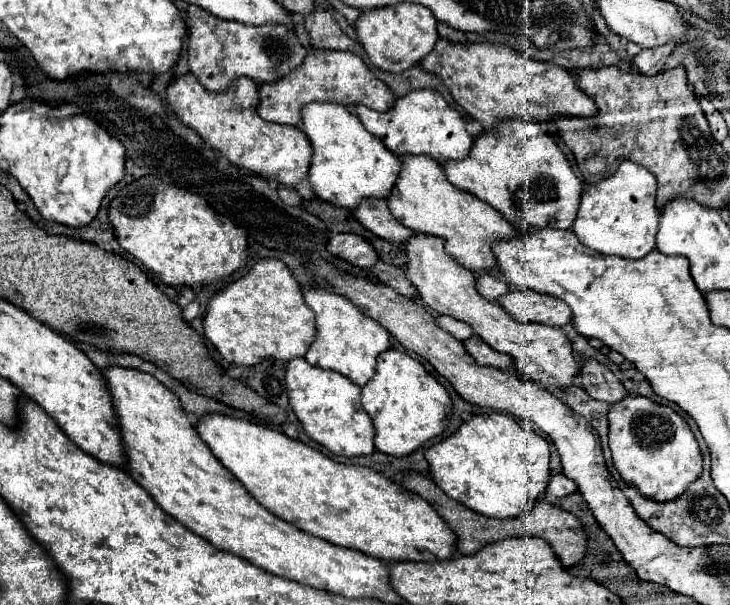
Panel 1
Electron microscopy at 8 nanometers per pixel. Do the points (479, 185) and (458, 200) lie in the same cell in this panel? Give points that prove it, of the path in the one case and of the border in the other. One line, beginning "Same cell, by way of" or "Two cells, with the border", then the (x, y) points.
Two cells, with the border (442, 166), (447, 175), (447, 180), (453, 186), (474, 194), (479, 200), (484, 200), (504, 217)

